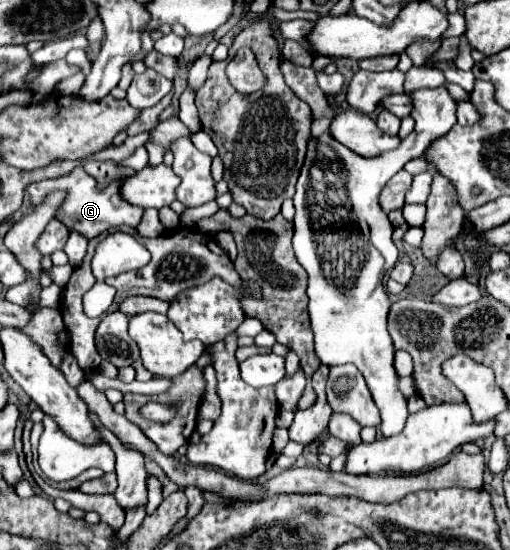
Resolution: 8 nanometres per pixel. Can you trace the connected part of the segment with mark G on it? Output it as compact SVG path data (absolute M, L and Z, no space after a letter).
M83 167L73 169L69 175L63 175L63 177L57 177L57 179L47 179L47 181L39 181L39 183L31 183L27 187L33 205L41 203L41 199L49 191L55 191L55 189L67 191L67 199L65 199L65 203L61 205L61 209L57 211L55 217L61 219L67 225L69 231L77 231L77 233L81 233L87 239L93 239L93 237L97 237L97 235L101 235L101 233L105 233L105 231L109 231L113 227L121 227L121 225L137 227L141 217L143 217L143 209L141 207L129 205L127 201L123 201L119 197L119 183L113 183L107 189L99 191L95 179Z

